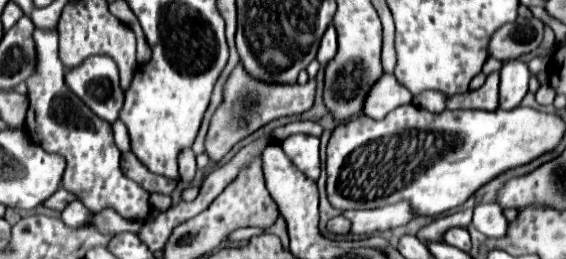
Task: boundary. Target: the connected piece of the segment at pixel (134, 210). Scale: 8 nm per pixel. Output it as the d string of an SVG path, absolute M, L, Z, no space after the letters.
M34 30L36 42L36 70L26 80L28 86L28 118L26 132L50 154L58 154L66 160L62 186L76 194L90 212L102 212L114 208L128 220L144 220L144 212L150 208L150 192L140 188L134 180L124 176L120 168L120 150L114 144L112 126L100 120L92 110L70 92L64 84L64 66L59 58L59 36L56 32Z

